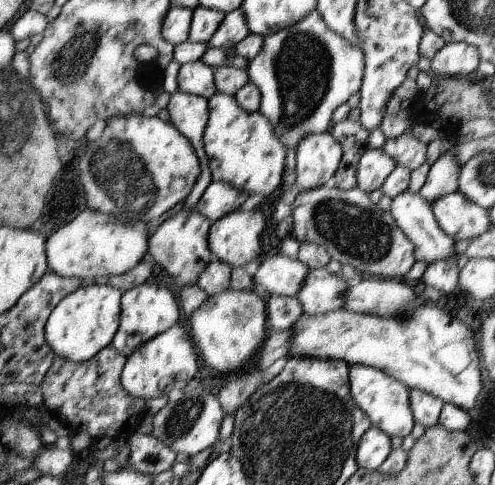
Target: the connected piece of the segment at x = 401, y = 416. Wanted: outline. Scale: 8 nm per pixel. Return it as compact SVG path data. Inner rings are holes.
M353 364L349 370L349 386L356 406L366 413L371 426L385 432L389 437L406 438L412 432L415 420L410 406L409 388L406 388L402 382L398 382L396 378L377 368Z

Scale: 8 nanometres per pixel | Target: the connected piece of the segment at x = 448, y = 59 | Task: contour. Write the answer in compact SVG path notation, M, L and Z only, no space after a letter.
M467 42L445 45L431 60L430 73L435 77L469 77L479 65L479 50Z

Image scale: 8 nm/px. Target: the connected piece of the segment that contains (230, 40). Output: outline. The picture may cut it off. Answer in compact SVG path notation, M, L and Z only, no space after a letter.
M238 7L232 12L225 13L224 20L220 24L220 28L214 32L214 36L210 38L208 47L221 49L234 49L234 47L250 34L246 18L242 8Z

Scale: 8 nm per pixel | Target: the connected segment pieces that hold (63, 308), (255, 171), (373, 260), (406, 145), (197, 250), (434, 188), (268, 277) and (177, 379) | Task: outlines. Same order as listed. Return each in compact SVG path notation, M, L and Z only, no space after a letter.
M107 283L81 286L60 300L44 327L46 342L56 357L84 362L110 345L120 324L122 295L120 289Z
M216 91L208 100L209 117L203 134L212 181L228 182L240 192L270 196L279 191L285 178L286 146L274 134L270 120L258 112L246 112L236 98Z
M335 184L297 191L293 202L292 236L301 242L324 246L331 258L353 266L365 276L401 279L414 266L414 245L393 216L370 200L357 186L342 191Z
M406 131L402 136L387 139L383 149L394 162L402 168L408 168L410 172L418 169L426 160L426 144L422 144L416 136Z
M182 208L174 216L167 218L158 226L157 230L148 238L147 252L150 252L152 261L162 266L176 280L176 284L187 286L196 284L202 270L206 270L208 262L215 257L210 252L208 235L212 222L196 212L195 209Z
M450 150L442 154L432 164L428 177L419 191L422 200L426 200L426 204L432 206L434 200L458 191L458 174L460 167L454 152Z
M277 253L270 258L260 259L260 266L254 274L256 289L271 295L294 298L310 269L300 259Z
M171 326L127 357L121 372L121 384L130 396L146 401L164 394L168 396L172 390L182 390L196 376L196 372L198 356L190 335L182 326Z

